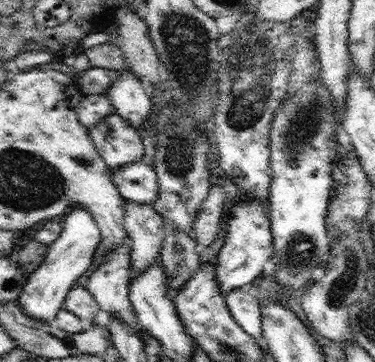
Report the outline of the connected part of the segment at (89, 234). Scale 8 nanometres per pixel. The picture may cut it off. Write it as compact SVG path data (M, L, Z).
M73 207L62 218L62 231L57 240L47 248L45 260L34 271L28 274L28 282L23 286L23 292L17 298L17 304L25 315L48 321L55 319L57 313L64 307L64 300L76 281L89 270L93 262L93 253L101 242L101 233L93 215L86 208Z

